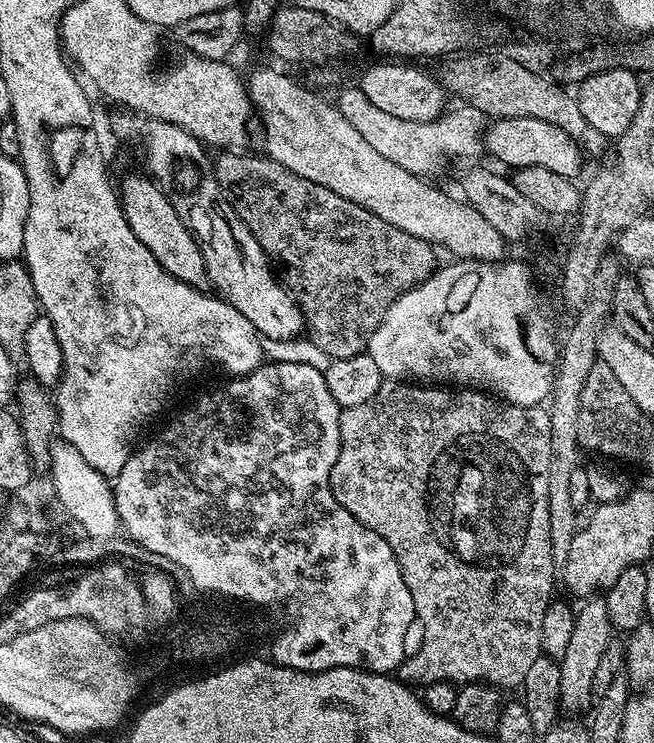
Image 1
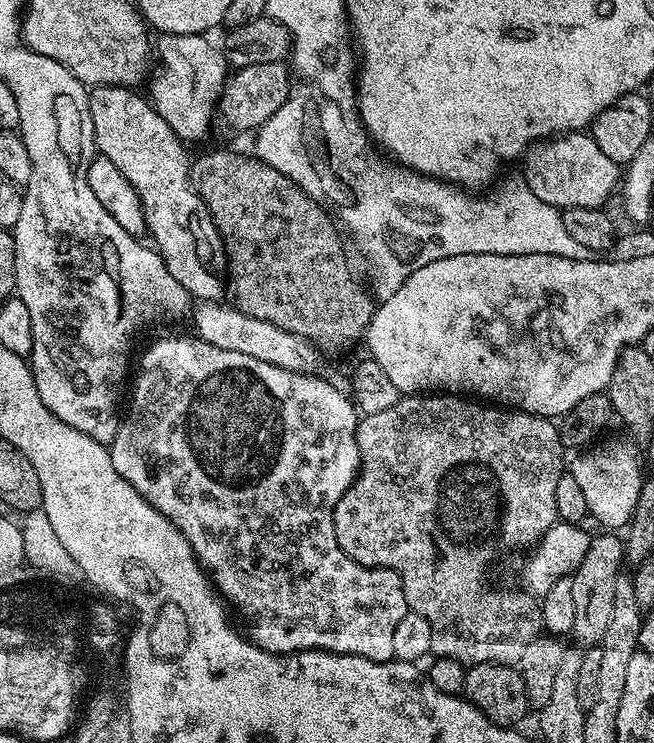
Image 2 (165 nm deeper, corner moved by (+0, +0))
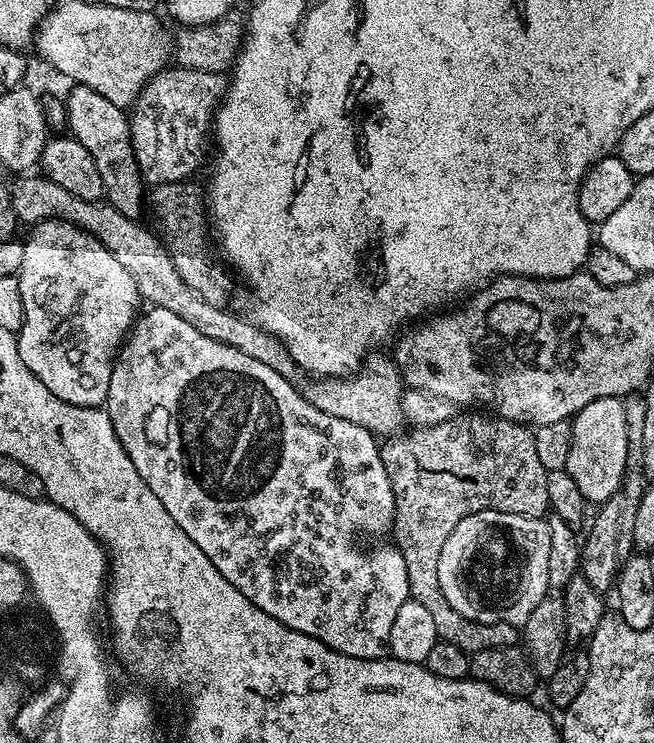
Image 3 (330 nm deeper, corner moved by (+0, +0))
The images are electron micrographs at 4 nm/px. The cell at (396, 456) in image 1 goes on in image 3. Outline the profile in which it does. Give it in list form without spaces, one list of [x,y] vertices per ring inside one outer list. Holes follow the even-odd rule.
[[[457,414],[453,416],[452,419],[442,422],[433,428],[413,427],[411,430],[408,430],[412,432],[406,433],[407,431],[405,431],[403,434],[393,435],[380,444],[380,457],[386,466],[386,474],[392,478],[394,502],[396,503],[396,513],[392,515],[390,536],[396,539],[393,541],[395,547],[400,549],[402,558],[406,558],[408,591],[411,599],[422,602],[422,606],[426,606],[426,610],[430,610],[430,614],[434,618],[434,626],[436,627],[436,634],[439,639],[445,640],[446,642],[454,642],[454,646],[458,646],[462,651],[469,654],[477,652],[478,650],[498,650],[498,646],[516,644],[518,632],[511,624],[483,624],[477,620],[462,618],[462,614],[458,614],[458,610],[454,610],[454,606],[450,606],[450,602],[446,602],[446,598],[442,594],[442,586],[435,584],[435,561],[436,556],[442,554],[442,546],[446,542],[446,538],[450,538],[450,530],[454,530],[454,526],[458,526],[458,522],[463,516],[469,516],[472,513],[478,513],[484,509],[494,509],[499,512],[509,512],[510,514],[539,517],[543,517],[545,513],[549,511],[548,499],[546,498],[546,478],[548,477],[548,471],[542,466],[542,462],[538,459],[538,453],[534,450],[533,429],[522,424],[516,424],[512,420],[504,420],[495,414],[484,415],[488,416],[463,416],[463,414]]]

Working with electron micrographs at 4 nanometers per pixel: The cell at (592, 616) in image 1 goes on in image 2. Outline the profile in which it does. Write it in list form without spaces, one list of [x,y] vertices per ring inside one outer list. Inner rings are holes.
[[[616,534],[600,535],[604,536],[592,536],[586,558],[582,558],[582,562],[571,575],[574,586],[574,626],[570,636],[580,646],[598,646],[602,643],[610,614],[613,613],[614,584],[622,573],[620,564],[625,563],[623,539]]]

